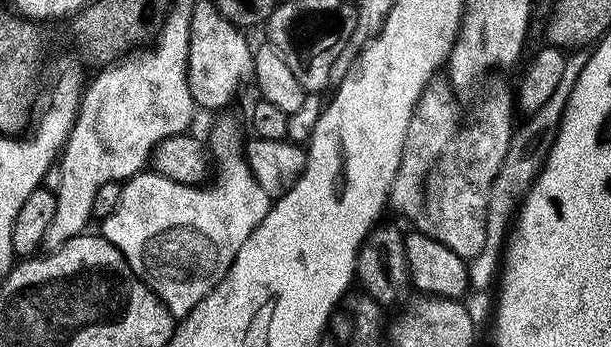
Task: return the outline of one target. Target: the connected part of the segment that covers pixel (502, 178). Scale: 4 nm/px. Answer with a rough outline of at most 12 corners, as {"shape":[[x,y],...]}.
{"shape":[[568,54],[555,95],[514,132],[489,188],[487,229],[508,222],[557,137],[586,54]]}

